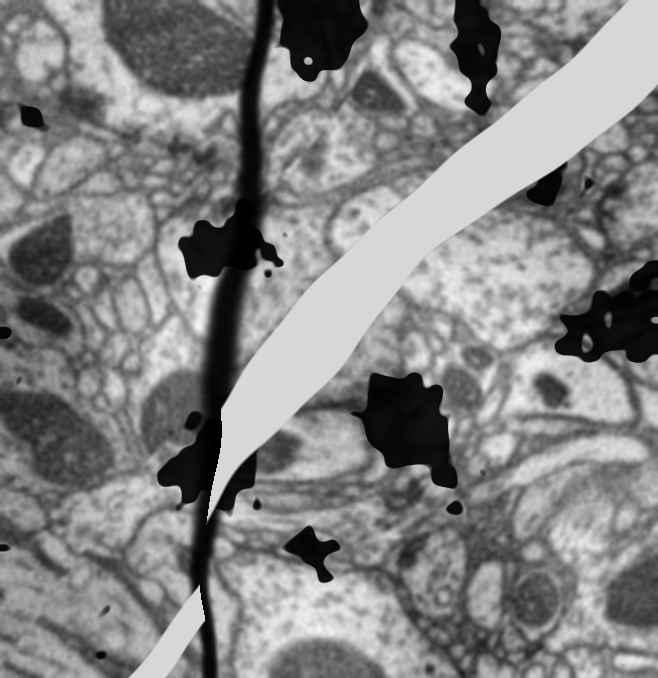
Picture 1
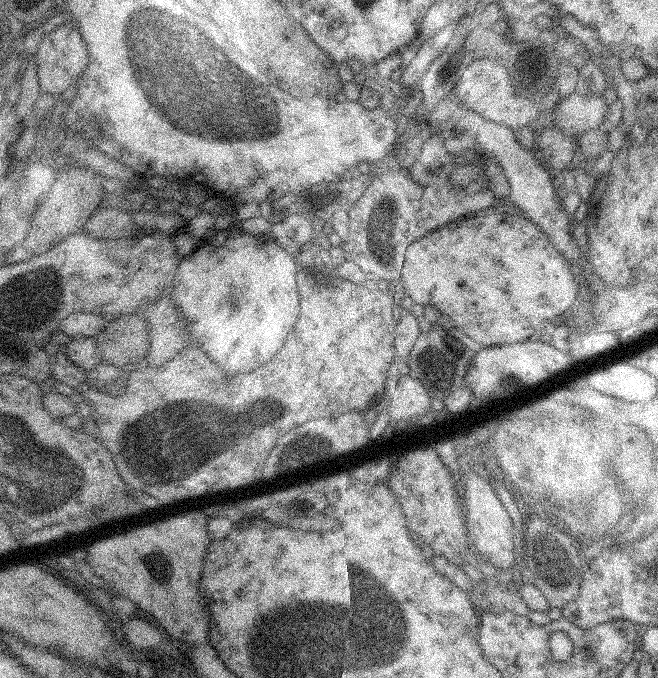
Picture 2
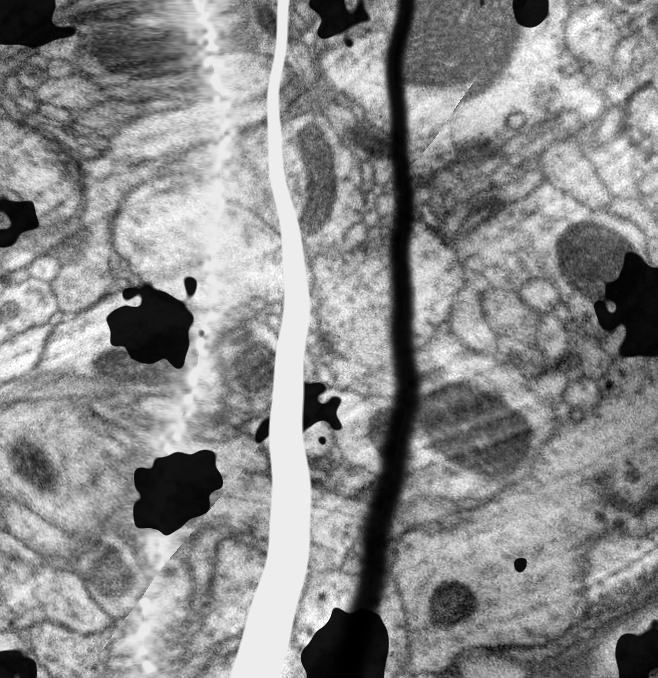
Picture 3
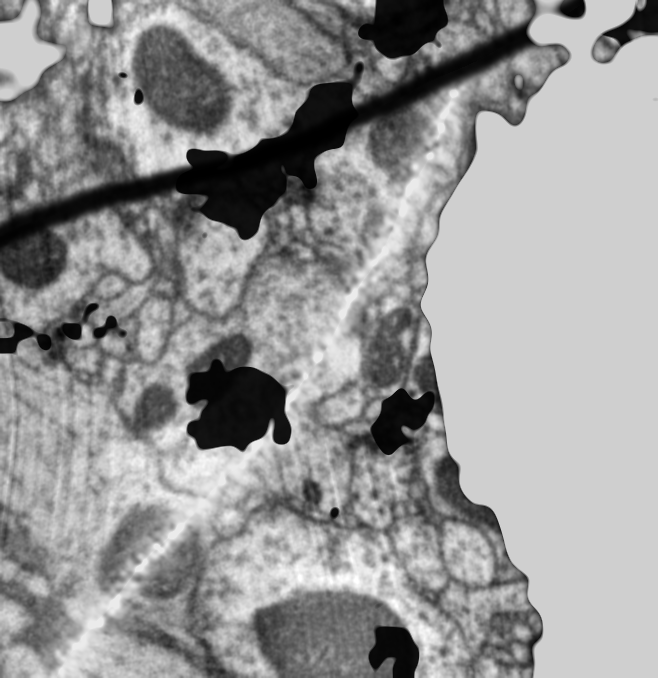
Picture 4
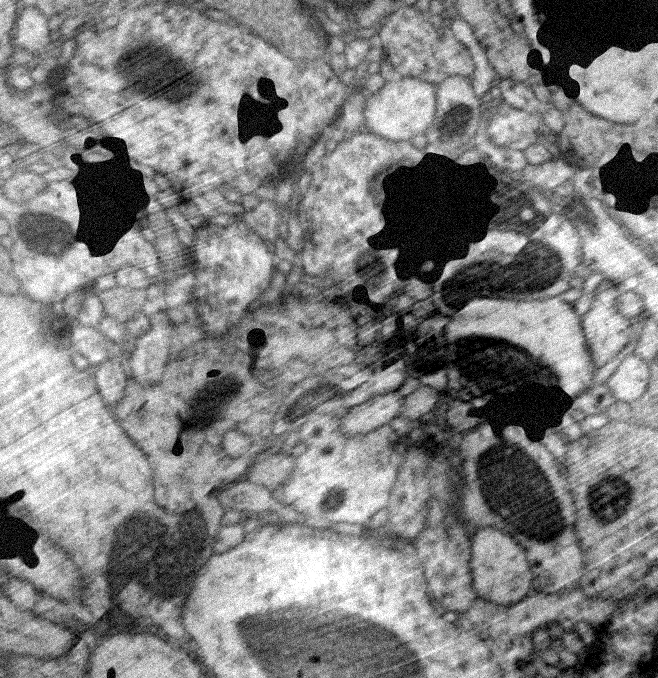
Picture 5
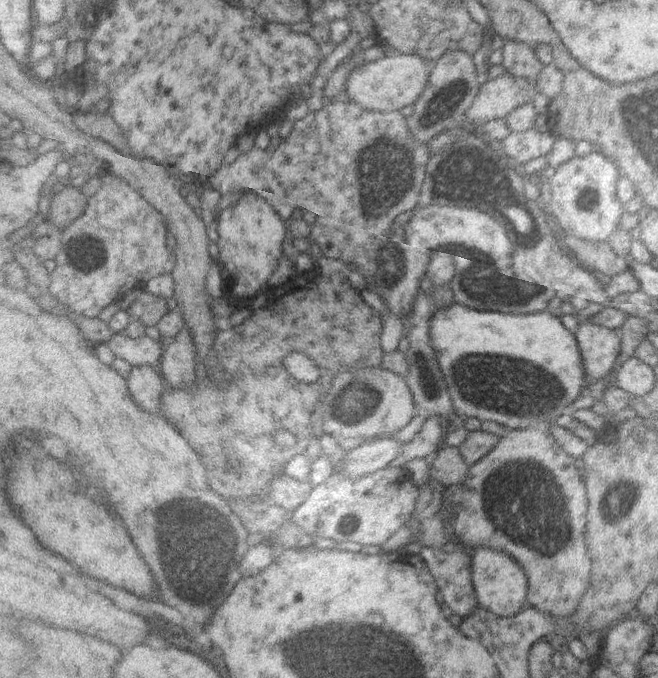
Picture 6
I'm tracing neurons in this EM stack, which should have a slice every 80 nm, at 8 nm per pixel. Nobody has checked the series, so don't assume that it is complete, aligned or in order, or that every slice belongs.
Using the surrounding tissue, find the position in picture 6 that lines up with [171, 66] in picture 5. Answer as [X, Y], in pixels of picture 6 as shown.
[164, 40]

